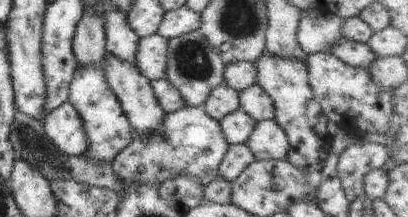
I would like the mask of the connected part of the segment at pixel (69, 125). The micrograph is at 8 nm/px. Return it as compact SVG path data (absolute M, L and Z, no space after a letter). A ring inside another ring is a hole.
M65 102L42 117L44 132L49 141L68 156L79 157L87 147L84 125L71 102Z

